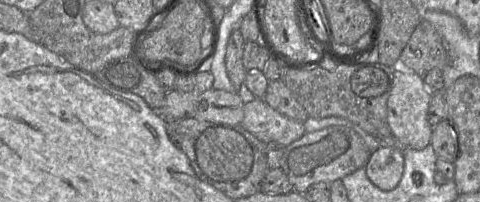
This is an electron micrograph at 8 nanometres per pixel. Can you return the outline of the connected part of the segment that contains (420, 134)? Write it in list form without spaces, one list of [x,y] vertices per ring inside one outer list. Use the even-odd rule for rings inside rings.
[[[399,59],[393,66],[394,81],[387,100],[387,122],[396,142],[403,149],[422,150],[431,143],[433,127],[428,121],[432,93],[423,76],[409,70]]]

